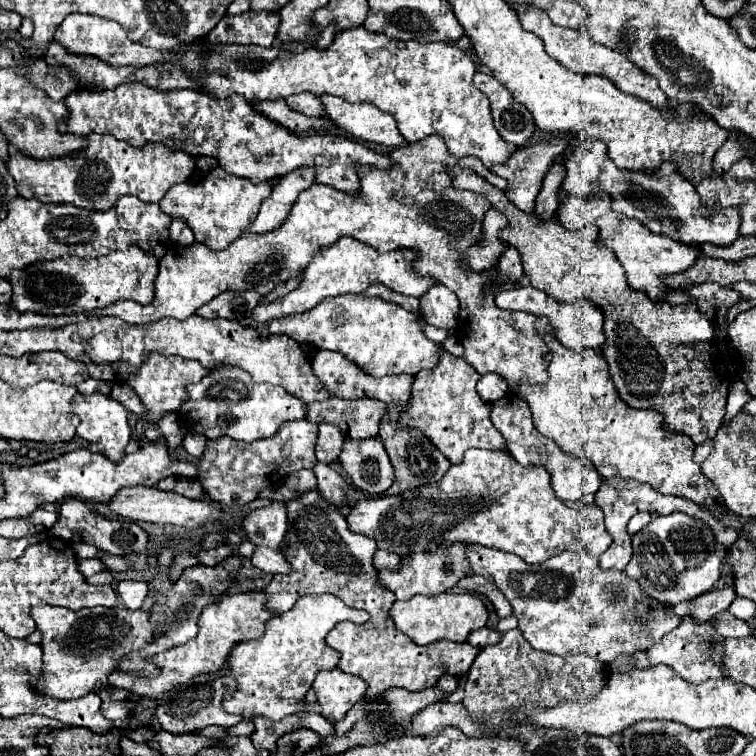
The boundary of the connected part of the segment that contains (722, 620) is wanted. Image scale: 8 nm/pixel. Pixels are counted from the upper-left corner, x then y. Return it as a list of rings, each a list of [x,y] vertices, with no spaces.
[[[728,612],[714,616],[714,626],[724,638],[746,638],[748,634],[752,634],[744,620],[738,620],[738,618],[730,616]]]

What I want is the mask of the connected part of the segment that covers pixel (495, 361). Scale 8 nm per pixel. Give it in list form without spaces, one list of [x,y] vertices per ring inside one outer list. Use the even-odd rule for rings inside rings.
[[[426,136],[420,142],[414,144],[402,144],[400,148],[388,152],[388,158],[392,158],[392,166],[386,170],[380,168],[372,168],[372,166],[364,166],[364,164],[354,164],[356,172],[360,176],[360,190],[356,194],[346,194],[340,192],[336,188],[330,188],[326,184],[312,184],[308,190],[300,192],[298,200],[294,202],[288,218],[280,224],[280,228],[272,230],[272,232],[264,232],[264,234],[254,234],[254,232],[246,232],[242,234],[238,240],[234,240],[228,248],[224,250],[212,250],[206,244],[190,244],[190,246],[176,246],[174,250],[166,252],[166,256],[160,260],[160,272],[156,276],[156,298],[154,304],[142,306],[136,302],[116,302],[104,310],[96,310],[90,316],[118,316],[130,324],[150,324],[156,320],[162,320],[164,316],[170,318],[178,318],[184,320],[190,314],[196,312],[196,308],[204,306],[206,302],[210,302],[214,296],[218,296],[220,292],[228,290],[256,290],[258,294],[262,294],[262,298],[266,294],[270,294],[276,286],[288,282],[294,276],[300,276],[302,270],[308,266],[308,262],[312,260],[314,254],[318,254],[322,248],[326,248],[328,244],[334,244],[338,238],[342,236],[350,236],[356,238],[380,252],[390,252],[390,250],[418,250],[418,258],[412,262],[412,268],[422,276],[430,276],[438,282],[442,282],[444,286],[448,286],[450,290],[456,292],[458,300],[460,300],[460,320],[458,320],[458,334],[456,338],[462,342],[464,346],[464,358],[468,364],[474,366],[474,370],[478,374],[488,374],[488,372],[496,372],[500,374],[506,382],[508,388],[512,390],[516,382],[520,380],[532,380],[532,382],[544,382],[546,380],[546,366],[544,366],[544,354],[546,354],[546,344],[544,344],[544,334],[552,332],[552,328],[548,326],[546,320],[526,314],[526,312],[508,312],[508,310],[500,310],[494,304],[494,294],[498,292],[498,288],[490,288],[490,280],[494,278],[494,272],[480,272],[480,274],[470,274],[466,272],[458,260],[460,254],[474,242],[480,240],[482,232],[480,232],[480,224],[482,224],[482,216],[484,212],[490,208],[490,202],[478,194],[478,192],[470,192],[470,190],[458,190],[454,188],[454,180],[450,176],[450,168],[460,166],[460,168],[468,168],[478,172],[480,176],[492,176],[492,172],[480,162],[476,160],[476,156],[464,156],[464,158],[454,158],[448,150],[448,146],[444,144],[442,136]]]

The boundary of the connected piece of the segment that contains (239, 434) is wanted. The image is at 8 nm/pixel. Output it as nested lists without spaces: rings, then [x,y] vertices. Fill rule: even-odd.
[[[224,366],[216,372],[206,374],[198,384],[186,384],[190,398],[180,408],[180,418],[186,428],[202,432],[206,438],[230,436],[242,442],[254,442],[272,436],[278,426],[286,420],[300,420],[306,414],[306,404],[282,386],[254,384],[250,374],[236,368]],[[206,392],[206,396],[202,396]]]

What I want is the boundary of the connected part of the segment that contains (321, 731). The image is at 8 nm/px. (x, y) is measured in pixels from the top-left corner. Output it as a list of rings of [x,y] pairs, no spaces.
[[[306,712],[306,716],[300,720],[302,727],[310,729],[320,736],[334,734],[334,725],[319,714]]]

